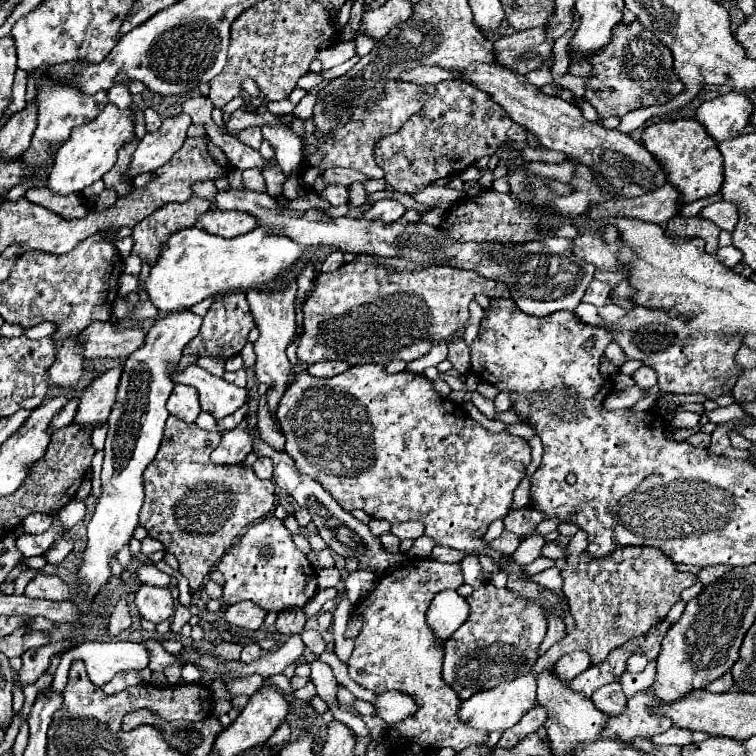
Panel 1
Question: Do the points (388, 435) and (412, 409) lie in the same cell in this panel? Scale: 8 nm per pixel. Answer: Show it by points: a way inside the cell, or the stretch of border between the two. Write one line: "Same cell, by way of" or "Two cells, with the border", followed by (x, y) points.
Same cell, by way of (415, 410)

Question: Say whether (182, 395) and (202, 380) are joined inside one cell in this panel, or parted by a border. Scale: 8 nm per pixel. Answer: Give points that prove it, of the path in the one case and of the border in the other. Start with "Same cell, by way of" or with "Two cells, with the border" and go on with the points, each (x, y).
Two cells, with the border (176, 383), (189, 385), (195, 387), (198, 390), (201, 412)

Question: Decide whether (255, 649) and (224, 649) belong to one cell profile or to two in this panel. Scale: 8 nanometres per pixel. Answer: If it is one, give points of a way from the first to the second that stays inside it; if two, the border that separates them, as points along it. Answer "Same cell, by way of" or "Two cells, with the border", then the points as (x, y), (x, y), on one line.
Two cells, with the border (241, 660), (240, 657), (243, 651), (244, 642)

